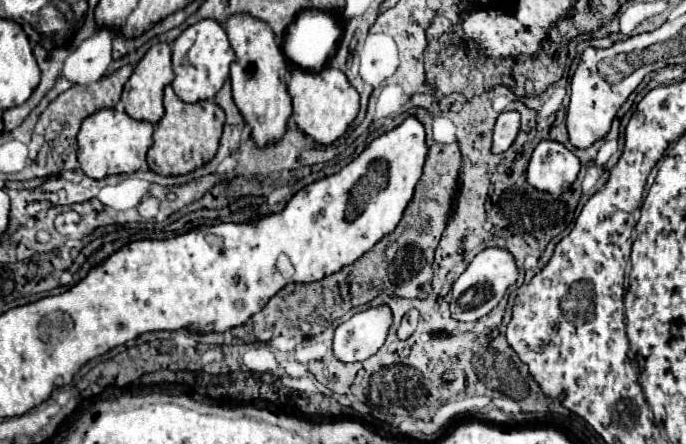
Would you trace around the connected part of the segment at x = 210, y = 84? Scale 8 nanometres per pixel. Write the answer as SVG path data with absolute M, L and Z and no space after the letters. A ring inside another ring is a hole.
M203 19L191 27L187 27L173 43L173 73L175 79L171 83L175 95L185 101L185 103L197 103L197 101L207 101L217 95L217 91L223 87L227 75L229 75L229 65L235 61L235 53L229 45L225 29L211 19Z

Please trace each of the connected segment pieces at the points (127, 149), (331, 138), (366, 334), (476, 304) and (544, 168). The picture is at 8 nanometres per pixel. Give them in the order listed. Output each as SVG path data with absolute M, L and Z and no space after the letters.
M101 109L81 123L81 131L77 135L77 161L81 165L81 171L91 179L103 179L105 175L117 173L135 173L145 167L145 155L151 147L151 137L151 123L135 121L125 111Z
M325 67L319 73L295 69L289 81L289 95L293 99L293 121L307 137L319 145L335 143L359 113L359 95L349 85L347 77L333 67Z
M371 307L363 313L355 313L349 321L335 329L333 355L343 361L365 361L375 355L385 343L387 329L391 325L389 307Z
M485 249L481 251L465 269L465 273L453 283L451 289L451 317L457 321L475 321L481 319L483 315L487 315L505 295L507 287L513 285L517 281L517 267L515 261L511 257L511 253L507 253L505 249Z
M541 141L527 165L527 183L545 193L561 195L579 173L579 159L557 141Z

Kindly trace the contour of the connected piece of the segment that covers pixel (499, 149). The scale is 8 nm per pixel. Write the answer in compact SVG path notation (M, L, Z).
M505 111L497 117L497 123L493 127L493 141L491 141L491 153L503 153L511 147L519 133L519 113L517 111Z

